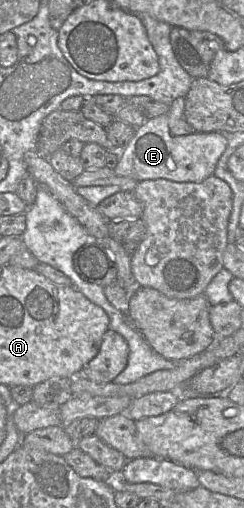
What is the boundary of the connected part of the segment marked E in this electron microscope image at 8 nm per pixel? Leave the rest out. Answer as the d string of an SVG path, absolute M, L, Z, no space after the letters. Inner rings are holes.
M178 97L171 103L166 114L146 119L128 145L120 151L116 174L138 182L159 178L174 182L201 182L212 175L227 147L227 138L221 132L195 131L189 135L173 135L169 119L184 117L184 110L185 97Z

